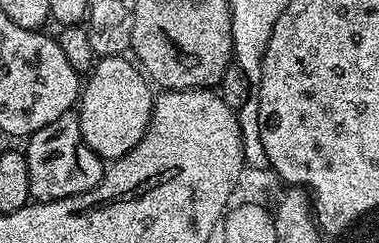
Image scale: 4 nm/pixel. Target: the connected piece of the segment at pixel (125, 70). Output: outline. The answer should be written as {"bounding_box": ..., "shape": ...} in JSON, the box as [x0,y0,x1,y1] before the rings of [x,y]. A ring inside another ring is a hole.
{"bounding_box":[77,55,152,161],"shape":[[[123,55],[100,58],[86,76],[77,104],[79,128],[81,129],[81,137],[85,141],[85,145],[89,145],[89,149],[93,149],[93,153],[97,153],[99,158],[104,161],[114,161],[125,157],[125,153],[129,153],[135,148],[137,141],[141,141],[141,137],[149,125],[152,102],[152,84],[149,82],[146,74],[130,58]]]}

